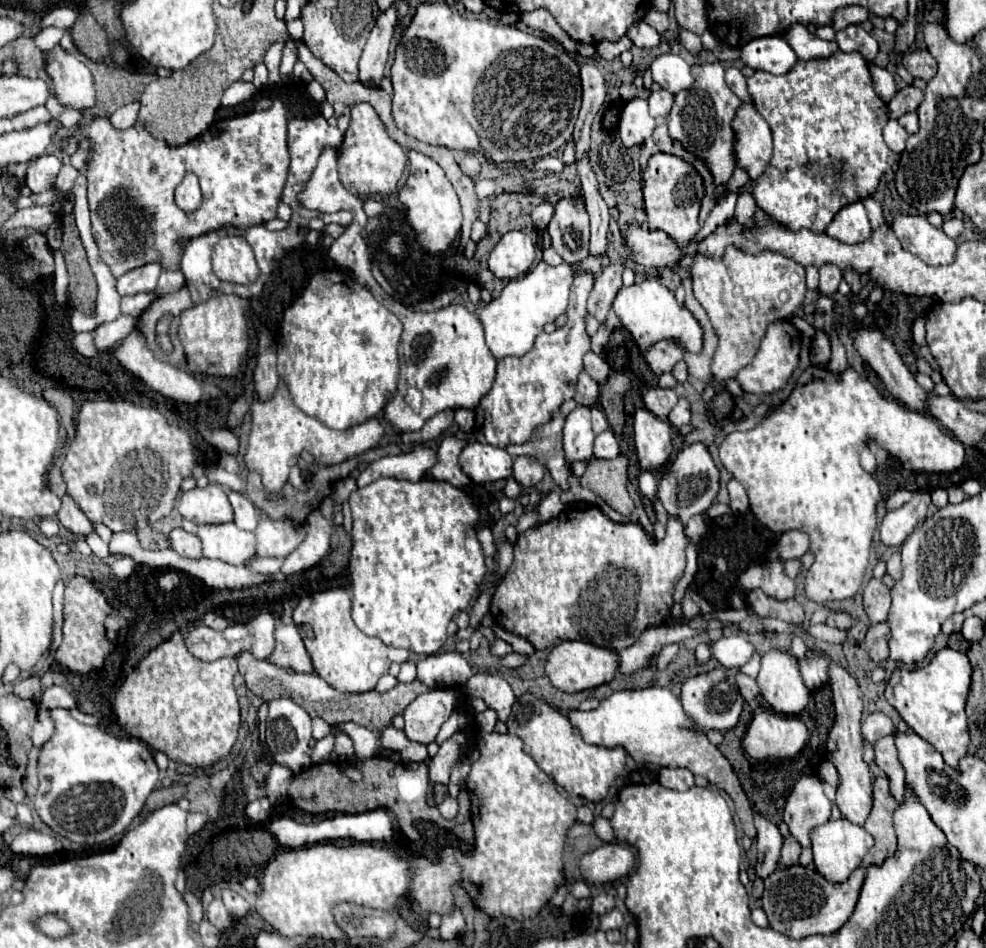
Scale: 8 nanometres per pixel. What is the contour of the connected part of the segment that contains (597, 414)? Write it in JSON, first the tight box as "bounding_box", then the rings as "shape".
{"bounding_box":[592,409,610,435],"shape":[[[592,409],[592,429],[594,429],[596,435],[600,435],[600,433],[604,433],[604,431],[610,429],[606,415],[600,409]]]}

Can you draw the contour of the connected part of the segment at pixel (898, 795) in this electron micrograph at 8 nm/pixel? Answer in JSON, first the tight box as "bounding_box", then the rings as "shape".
{"bounding_box":[874,735,906,803],"shape":[[[888,735],[880,739],[880,743],[874,743],[876,751],[876,765],[890,777],[890,795],[904,803],[906,799],[906,771],[898,759],[898,751],[894,745],[894,737]]]}

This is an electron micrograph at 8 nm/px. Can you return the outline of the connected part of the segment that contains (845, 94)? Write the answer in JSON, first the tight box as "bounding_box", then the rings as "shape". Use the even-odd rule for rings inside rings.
{"bounding_box":[748,51,898,233],"shape":[[[838,51],[830,59],[798,61],[796,67],[788,71],[788,75],[770,75],[766,71],[756,71],[748,79],[748,91],[754,99],[756,109],[770,125],[774,137],[774,153],[770,165],[756,179],[752,195],[764,213],[768,213],[774,221],[790,231],[810,229],[814,233],[824,233],[832,217],[842,207],[872,195],[884,171],[898,161],[898,155],[892,153],[882,139],[882,129],[888,121],[888,107],[876,95],[868,63],[856,51]]]}

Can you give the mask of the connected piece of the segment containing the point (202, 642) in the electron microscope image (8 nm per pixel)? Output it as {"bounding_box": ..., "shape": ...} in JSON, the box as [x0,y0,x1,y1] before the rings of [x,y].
{"bounding_box":[184,613,276,661],"shape":[[[260,613],[246,625],[232,625],[232,627],[226,627],[224,631],[214,631],[206,627],[204,623],[198,623],[196,627],[188,629],[184,643],[188,651],[202,661],[214,661],[220,657],[236,657],[242,649],[252,651],[258,659],[270,659],[274,651],[274,627],[276,627],[276,619],[270,613]]]}

